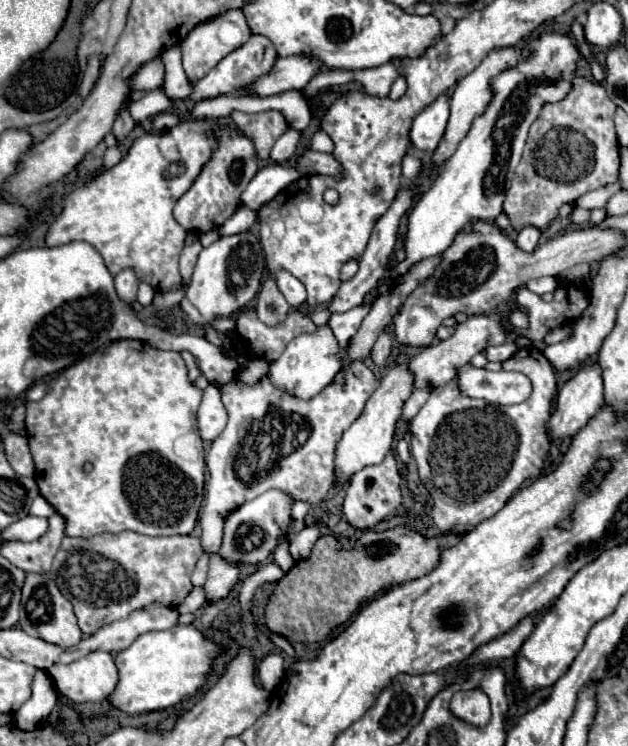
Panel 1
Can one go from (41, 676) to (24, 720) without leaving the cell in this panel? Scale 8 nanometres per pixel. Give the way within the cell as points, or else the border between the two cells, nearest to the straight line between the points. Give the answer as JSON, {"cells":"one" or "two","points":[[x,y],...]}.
{"cells":"one","points":[[31,710]]}

